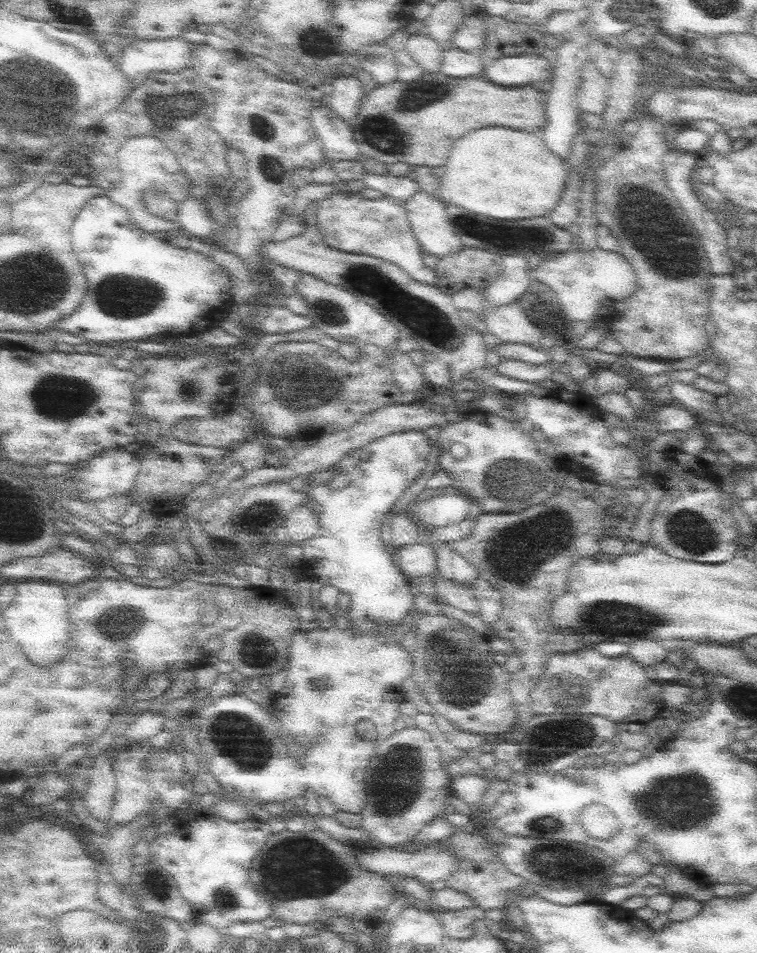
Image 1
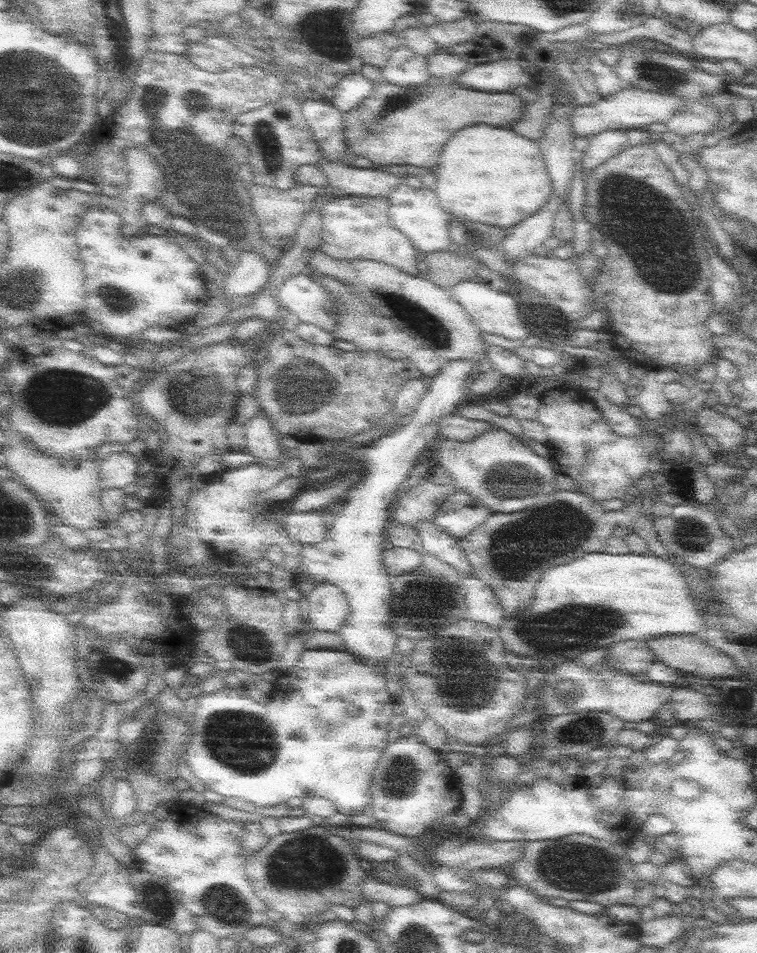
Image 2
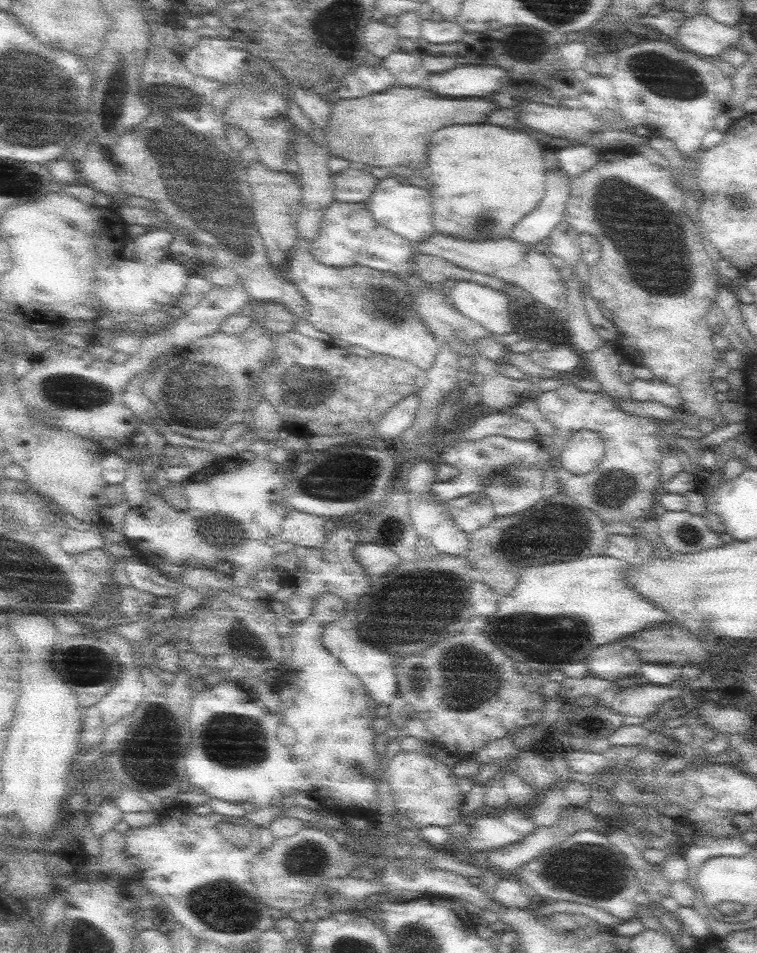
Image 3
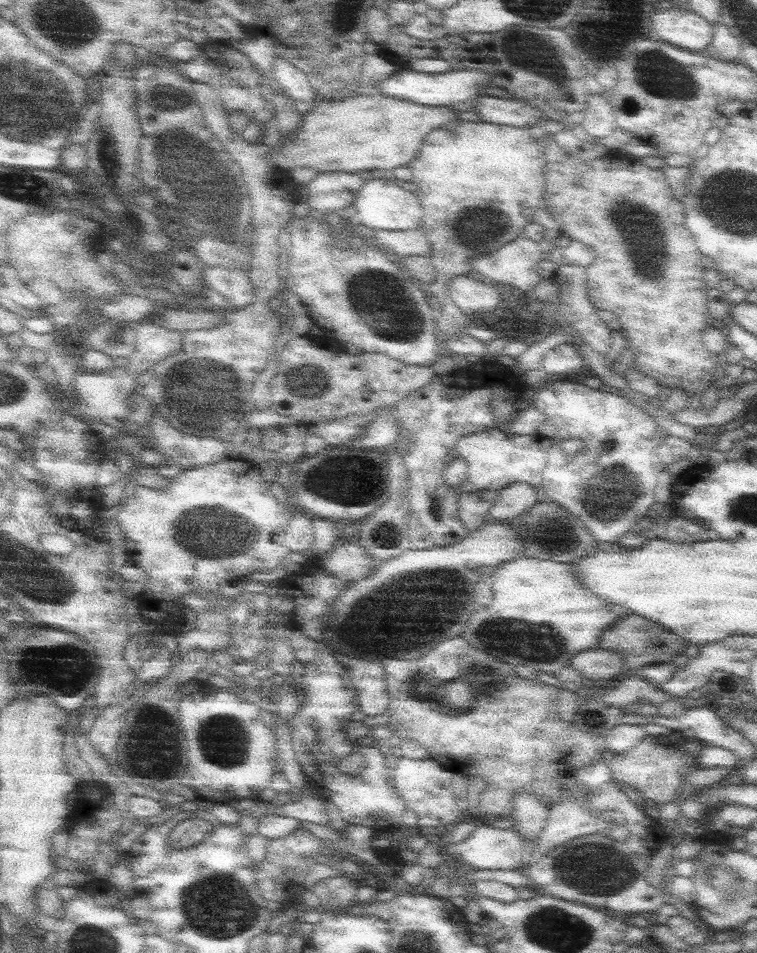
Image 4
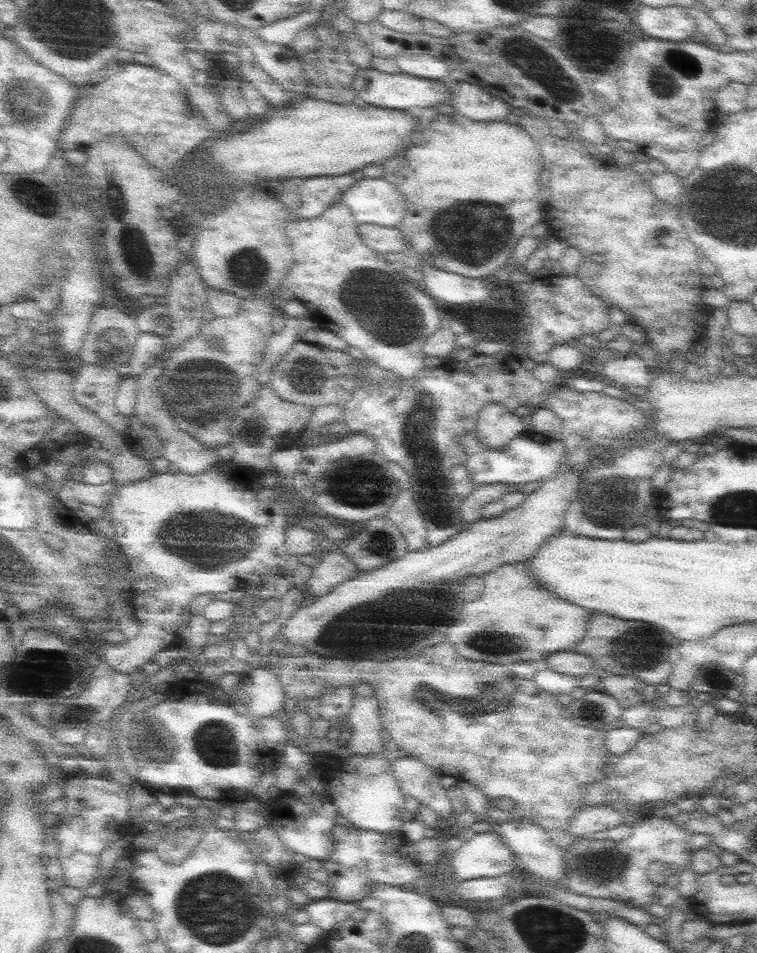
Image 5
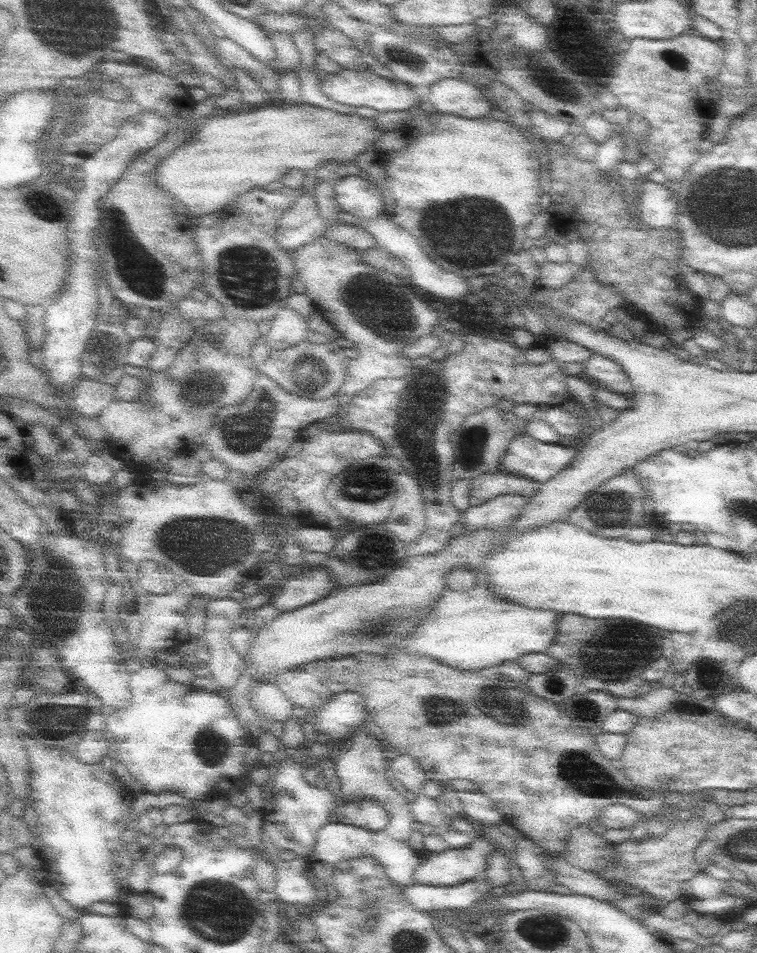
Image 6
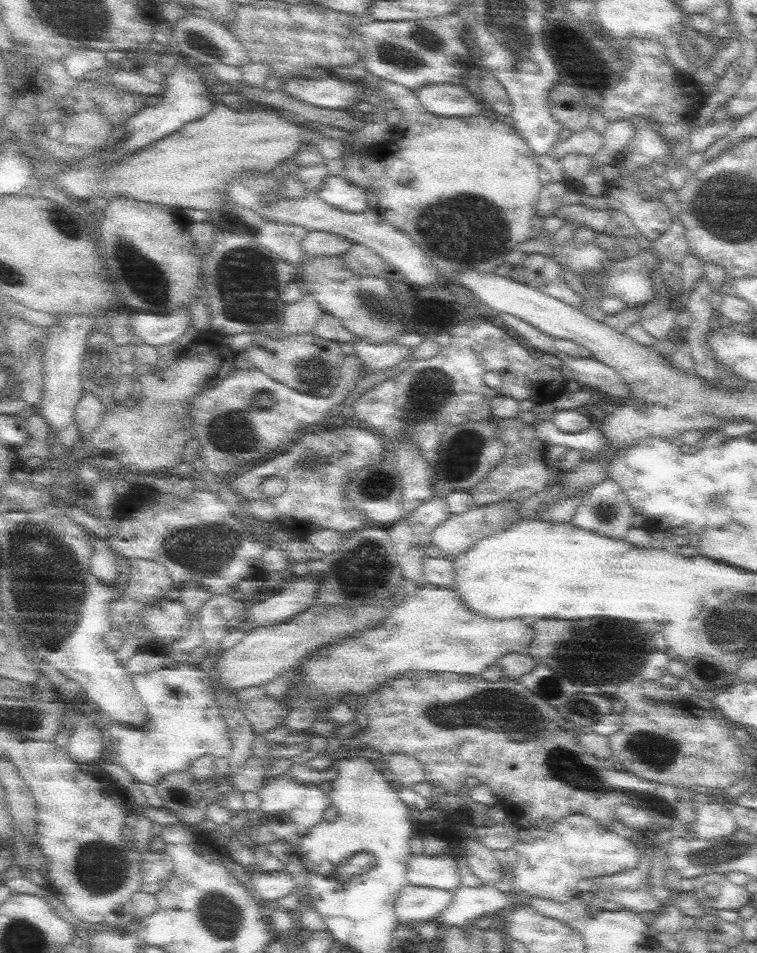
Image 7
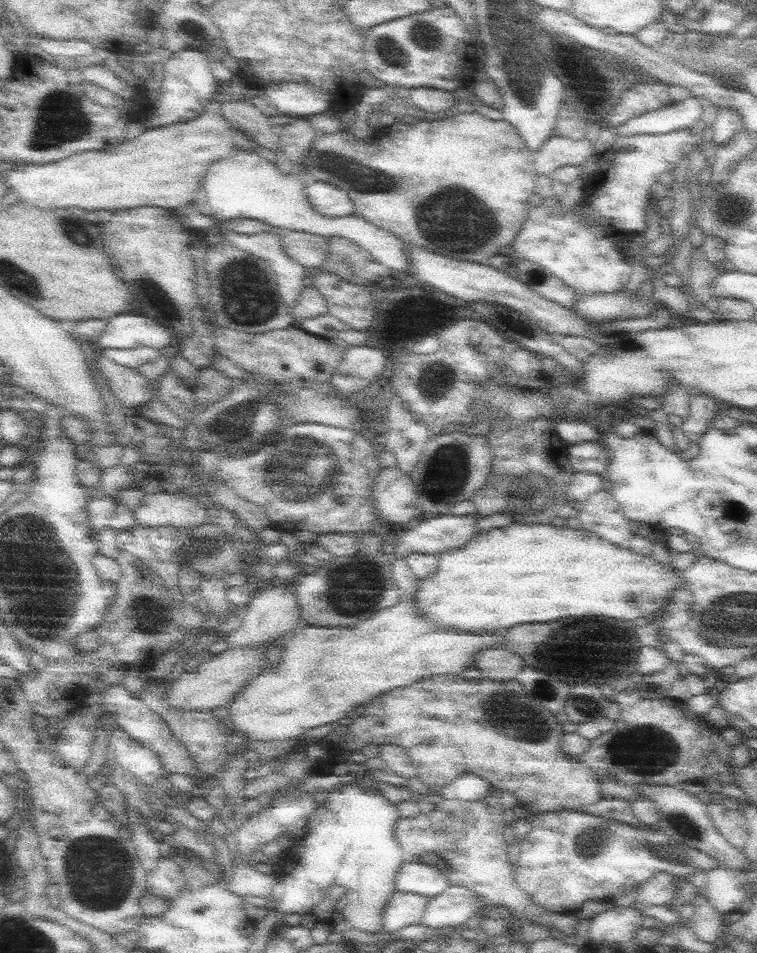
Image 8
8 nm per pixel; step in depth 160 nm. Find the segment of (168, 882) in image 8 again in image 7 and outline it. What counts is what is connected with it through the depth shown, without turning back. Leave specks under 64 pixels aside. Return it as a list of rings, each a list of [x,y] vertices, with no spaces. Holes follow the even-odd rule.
[[[148,851],[141,853],[142,882],[141,890],[148,894],[156,894],[166,886],[172,876],[175,865],[173,858],[165,851]]]

